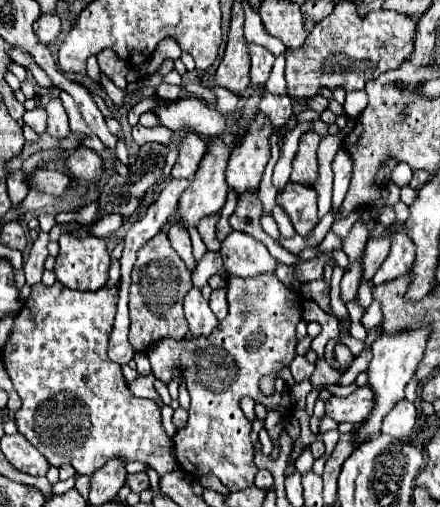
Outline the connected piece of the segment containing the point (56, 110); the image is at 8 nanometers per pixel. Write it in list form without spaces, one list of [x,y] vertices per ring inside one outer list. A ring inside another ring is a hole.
[[[54,97],[48,105],[46,105],[46,111],[48,111],[48,133],[56,139],[64,139],[68,137],[70,133],[70,127],[68,127],[68,115],[62,107],[62,101],[58,97]]]

